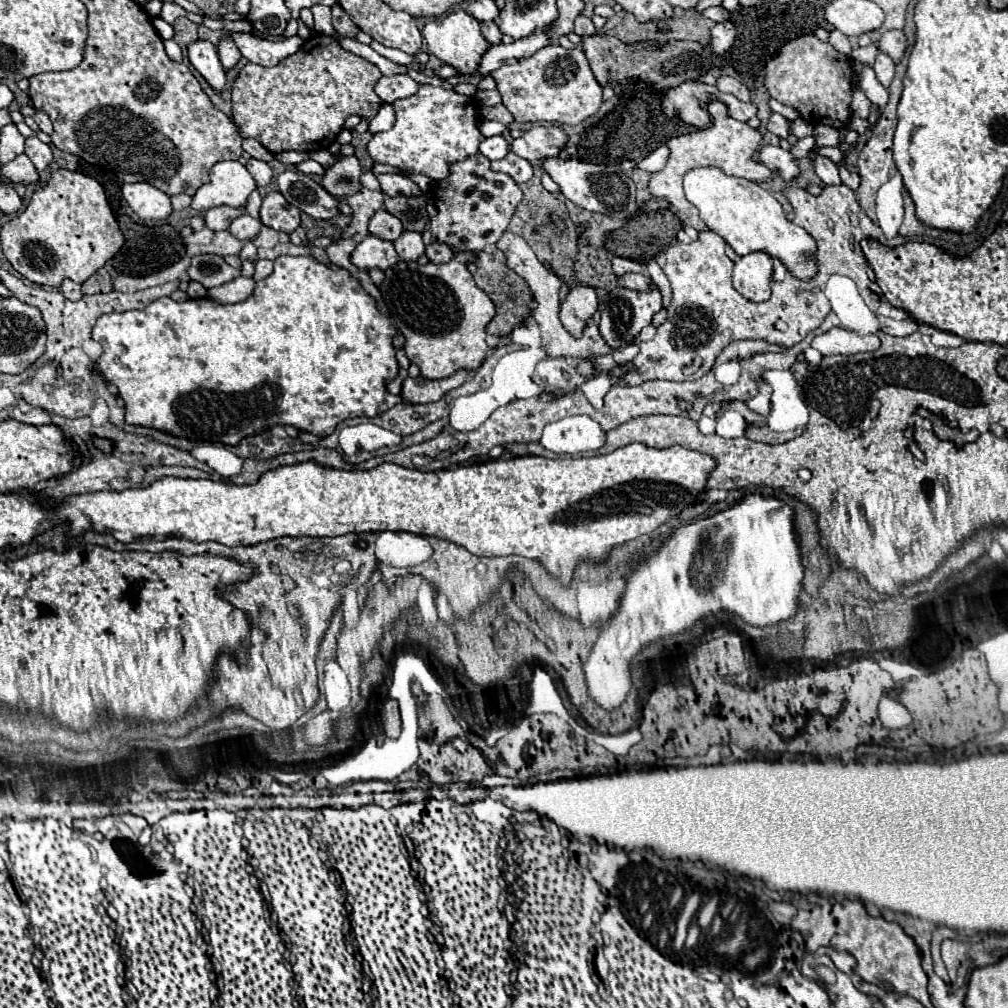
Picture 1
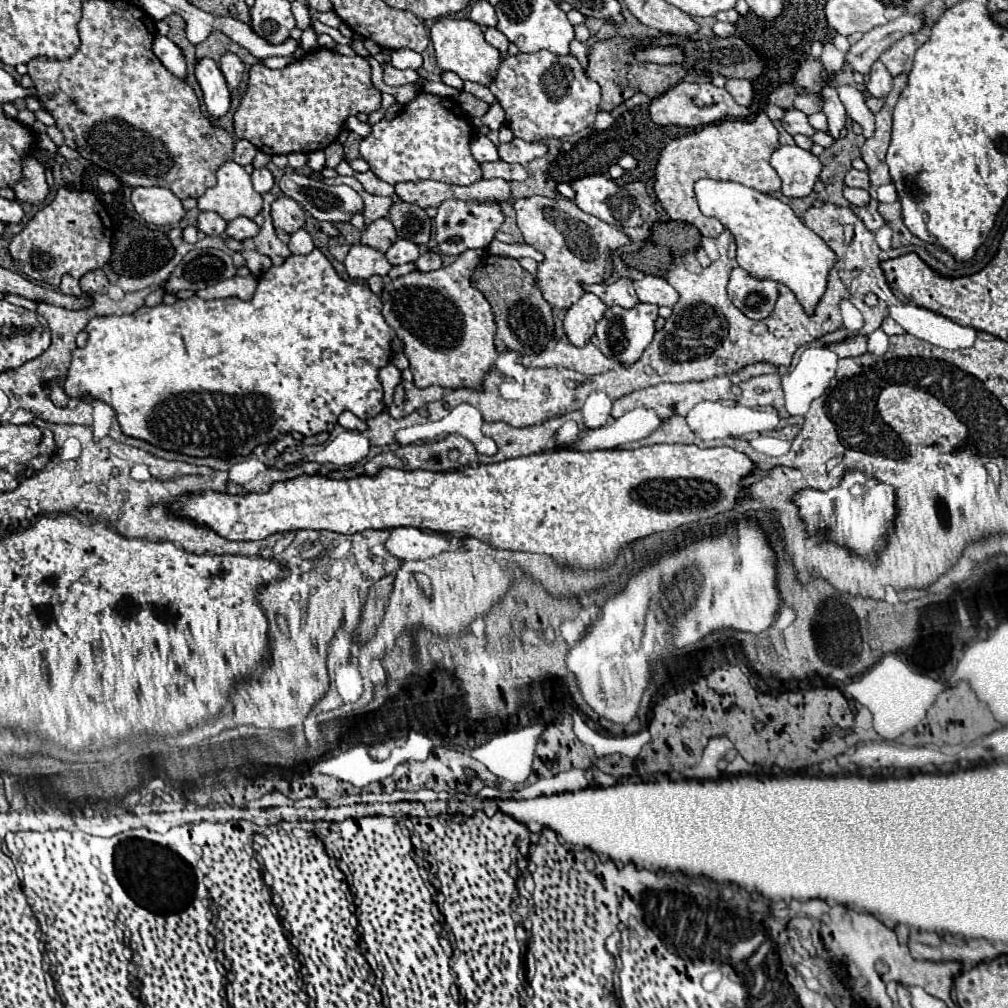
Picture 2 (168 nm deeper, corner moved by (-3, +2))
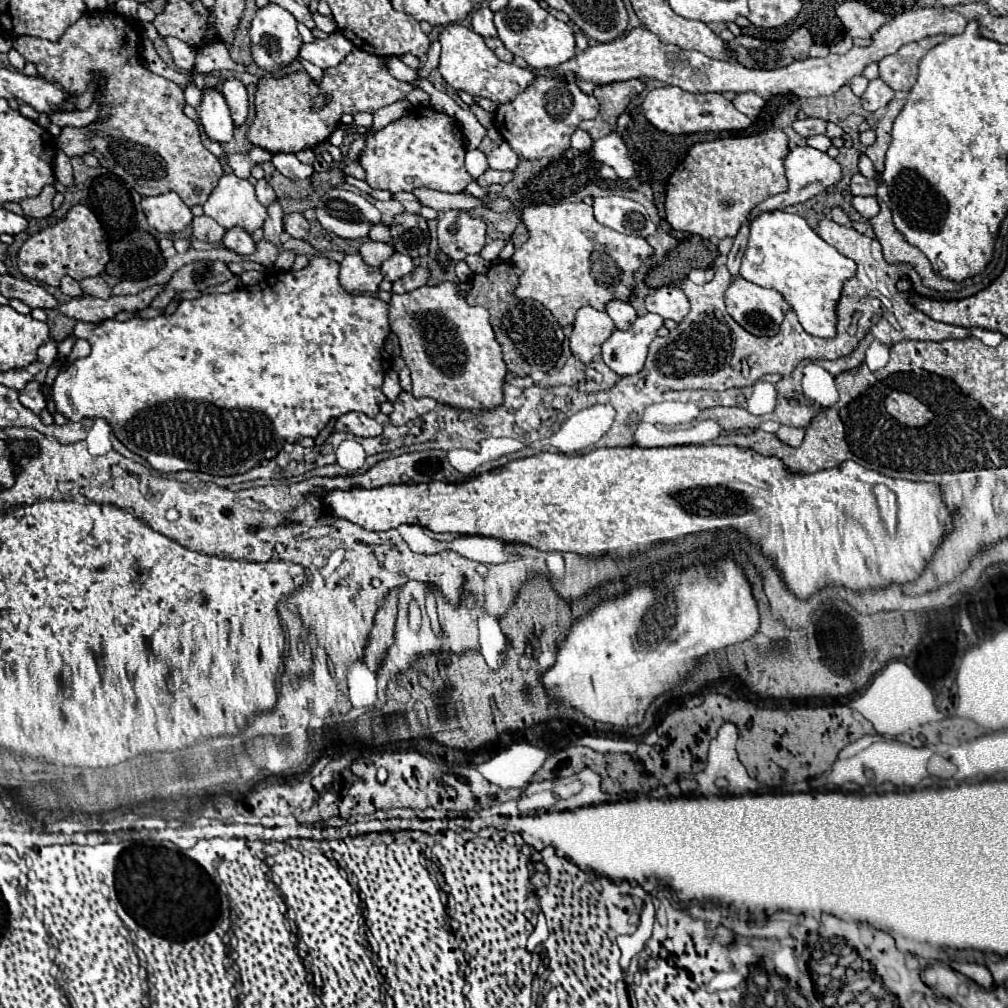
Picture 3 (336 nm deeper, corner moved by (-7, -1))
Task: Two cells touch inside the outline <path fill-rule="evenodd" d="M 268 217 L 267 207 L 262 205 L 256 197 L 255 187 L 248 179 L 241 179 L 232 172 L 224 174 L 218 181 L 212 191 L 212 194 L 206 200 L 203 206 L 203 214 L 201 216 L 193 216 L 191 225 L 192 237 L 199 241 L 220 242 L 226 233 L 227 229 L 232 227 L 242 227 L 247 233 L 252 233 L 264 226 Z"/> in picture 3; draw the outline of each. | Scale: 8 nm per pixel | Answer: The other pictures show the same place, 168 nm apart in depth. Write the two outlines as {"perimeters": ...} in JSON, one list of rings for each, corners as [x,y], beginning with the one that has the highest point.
{"perimeters":[[[[234,172],[224,174],[218,181],[204,203],[203,214],[226,230],[239,226],[247,233],[262,228],[268,217],[267,207],[258,201],[252,183],[237,177]]],[[[202,214],[201,216],[193,216],[190,225],[192,227],[192,237],[199,239],[199,241],[212,243],[220,242],[226,233],[226,229],[224,229],[222,225],[205,214]]]]}

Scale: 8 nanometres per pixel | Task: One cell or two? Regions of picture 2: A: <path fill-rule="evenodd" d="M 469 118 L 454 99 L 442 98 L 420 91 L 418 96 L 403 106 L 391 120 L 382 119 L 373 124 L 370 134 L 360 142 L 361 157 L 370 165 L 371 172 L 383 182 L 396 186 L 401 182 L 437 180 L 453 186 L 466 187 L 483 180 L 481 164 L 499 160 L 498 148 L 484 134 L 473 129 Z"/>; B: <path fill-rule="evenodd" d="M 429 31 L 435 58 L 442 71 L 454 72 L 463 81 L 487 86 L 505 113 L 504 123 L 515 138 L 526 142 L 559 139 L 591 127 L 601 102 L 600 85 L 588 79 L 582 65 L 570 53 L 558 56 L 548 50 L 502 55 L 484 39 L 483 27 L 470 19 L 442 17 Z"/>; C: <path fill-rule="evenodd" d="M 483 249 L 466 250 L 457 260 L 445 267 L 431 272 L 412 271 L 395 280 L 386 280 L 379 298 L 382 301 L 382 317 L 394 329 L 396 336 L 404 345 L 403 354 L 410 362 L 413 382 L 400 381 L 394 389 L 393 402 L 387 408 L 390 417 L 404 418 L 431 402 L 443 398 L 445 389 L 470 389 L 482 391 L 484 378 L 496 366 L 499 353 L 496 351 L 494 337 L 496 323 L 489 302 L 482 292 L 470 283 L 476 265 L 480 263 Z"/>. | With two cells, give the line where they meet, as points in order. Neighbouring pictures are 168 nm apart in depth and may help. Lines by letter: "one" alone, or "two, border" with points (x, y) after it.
A: two, border (476, 131), (470, 139), (469, 151), (471, 156), (480, 164)
B: two, border (504, 56), (496, 71), (489, 86)
C: two, border (412, 383), (420, 388), (434, 384), (440, 385), (444, 389)

